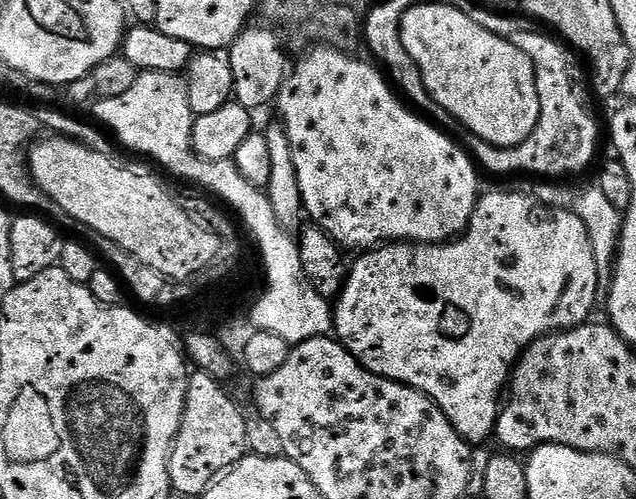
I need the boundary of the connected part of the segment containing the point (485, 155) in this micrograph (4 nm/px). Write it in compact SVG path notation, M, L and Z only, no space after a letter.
M519 29L515 34L510 34L509 40L521 51L525 51L525 55L529 55L529 59L535 64L541 115L533 135L513 147L490 145L485 143L485 139L467 133L461 144L477 162L480 170L488 169L489 172L500 173L503 177L510 173L532 173L535 177L567 177L594 163L595 152L599 149L599 121L587 106L593 93L589 88L588 78L587 81L583 78L584 62L577 56L574 48L568 47L554 36L551 37L534 33L531 29Z

